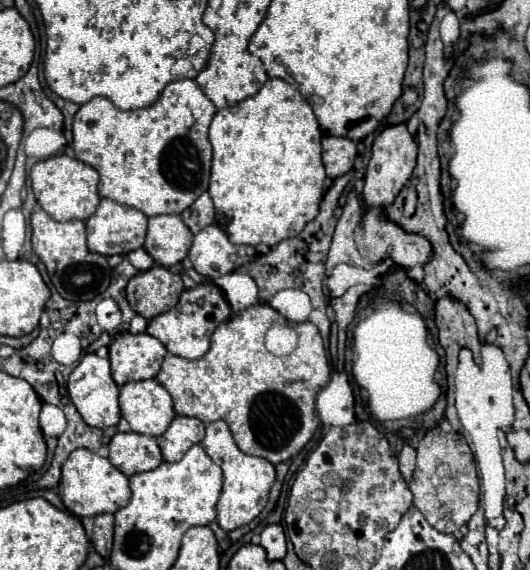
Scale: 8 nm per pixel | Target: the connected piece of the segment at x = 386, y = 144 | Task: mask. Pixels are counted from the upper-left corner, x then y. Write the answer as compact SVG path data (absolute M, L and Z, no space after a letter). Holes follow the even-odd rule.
M405 125L387 127L383 133L377 135L377 139L373 143L369 165L367 165L367 173L365 173L365 187L363 187L363 199L361 199L363 217L361 217L359 237L355 239L357 249L371 263L379 263L387 255L391 255L395 265L409 269L415 265L425 265L431 259L431 243L423 235L401 231L401 227L397 227L397 223L383 217L383 209L393 203L393 199L399 195L399 191L407 183L407 179L411 177L415 159L417 159L417 143ZM389 247L391 247L391 253L387 253Z

